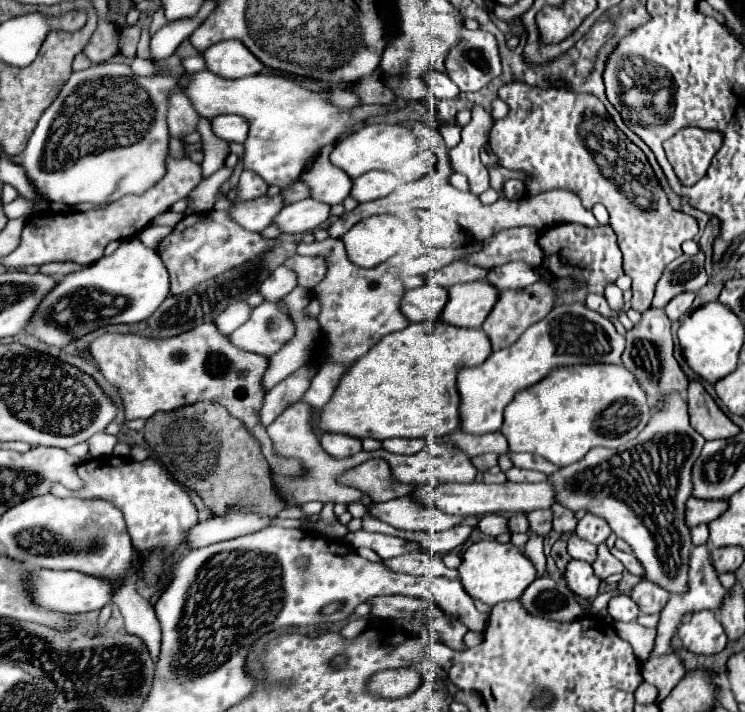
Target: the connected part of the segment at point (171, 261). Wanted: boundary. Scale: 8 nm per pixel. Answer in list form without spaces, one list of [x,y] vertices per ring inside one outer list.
[[[209,211],[201,215],[187,215],[183,217],[171,235],[167,235],[159,247],[157,253],[163,259],[169,275],[171,275],[171,295],[179,295],[183,291],[193,289],[195,285],[217,277],[231,267],[237,267],[259,253],[265,253],[271,249],[275,241],[263,239],[259,233],[251,233],[243,227],[239,227],[235,221],[229,219],[225,211]]]

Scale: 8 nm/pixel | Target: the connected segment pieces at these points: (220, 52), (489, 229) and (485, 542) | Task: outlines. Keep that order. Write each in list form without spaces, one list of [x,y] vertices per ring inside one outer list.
[[[241,41],[215,43],[203,53],[203,59],[211,73],[225,79],[257,75],[263,69],[263,63]]]
[[[443,139],[433,141],[433,151],[437,155],[437,165],[435,171],[431,175],[425,175],[419,181],[413,183],[405,183],[401,187],[397,187],[397,191],[393,191],[387,197],[369,201],[369,203],[359,203],[351,213],[343,213],[343,217],[339,217],[329,233],[331,237],[343,237],[355,223],[359,223],[365,217],[373,217],[373,215],[403,215],[405,211],[411,209],[435,209],[439,207],[439,211],[451,211],[451,217],[455,217],[455,223],[461,225],[463,229],[471,231],[475,235],[475,239],[487,239],[489,235],[507,229],[507,227],[535,227],[535,229],[545,229],[551,225],[559,225],[559,223],[581,223],[587,227],[597,227],[599,223],[595,221],[593,213],[587,211],[581,205],[581,199],[565,189],[553,189],[535,197],[523,197],[523,199],[499,199],[493,205],[483,205],[475,195],[471,193],[461,193],[455,187],[451,187],[451,183],[447,181],[449,175],[453,175],[453,167],[451,167],[451,159],[449,159],[449,149],[445,145]]]
[[[481,539],[469,545],[467,551],[463,553],[463,561],[457,571],[459,571],[461,585],[465,587],[469,597],[481,603],[487,603],[491,607],[501,601],[519,599],[523,591],[535,581],[535,569],[531,561],[523,555],[523,551],[513,543],[503,545],[495,539]]]

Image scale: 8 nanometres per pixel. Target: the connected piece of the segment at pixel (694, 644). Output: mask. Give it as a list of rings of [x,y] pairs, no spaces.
[[[699,611],[677,631],[683,647],[695,655],[715,655],[725,649],[727,637],[713,611]]]

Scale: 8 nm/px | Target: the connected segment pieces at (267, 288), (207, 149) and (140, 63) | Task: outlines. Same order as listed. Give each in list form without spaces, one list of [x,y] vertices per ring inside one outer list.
[[[281,265],[281,267],[277,267],[277,271],[273,271],[269,275],[269,279],[265,279],[265,283],[261,283],[259,293],[265,297],[265,301],[275,303],[275,301],[283,299],[285,295],[289,295],[295,287],[297,287],[295,273],[289,271],[285,265]]]
[[[207,119],[199,121],[197,131],[203,137],[203,153],[205,153],[205,159],[201,163],[203,165],[203,177],[209,177],[209,175],[213,175],[215,171],[219,171],[225,165],[225,159],[229,155],[229,143],[227,141],[219,141],[213,135],[213,131],[209,129],[209,121]]]
[[[135,57],[133,63],[131,63],[131,69],[135,75],[159,75],[159,71],[156,69],[156,64],[145,59],[139,59]]]

